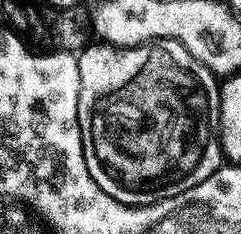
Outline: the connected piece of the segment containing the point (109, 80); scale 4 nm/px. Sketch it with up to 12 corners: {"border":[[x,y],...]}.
{"border":[[179,42],[88,45],[89,176],[126,206],[224,165],[220,83]]}

